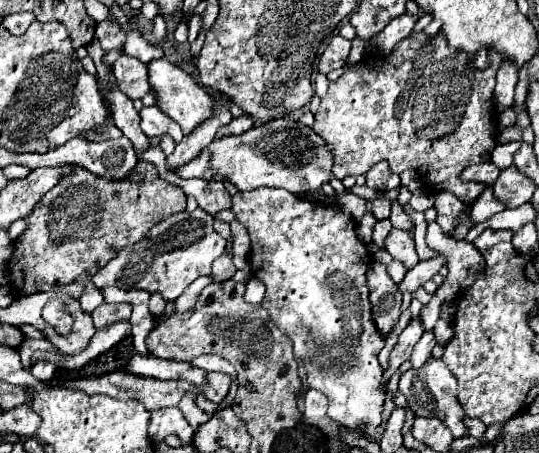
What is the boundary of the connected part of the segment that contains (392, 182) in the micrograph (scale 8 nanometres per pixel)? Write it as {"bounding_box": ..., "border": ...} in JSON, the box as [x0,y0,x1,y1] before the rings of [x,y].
{"bounding_box":[367,162,401,190],"border":[[[379,162],[375,164],[367,174],[367,186],[375,188],[375,190],[393,190],[397,186],[401,186],[401,180],[397,174],[393,174],[387,166],[387,162]]]}

